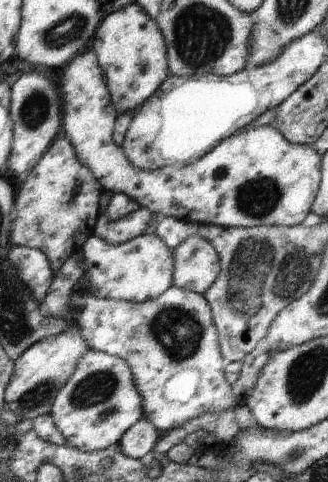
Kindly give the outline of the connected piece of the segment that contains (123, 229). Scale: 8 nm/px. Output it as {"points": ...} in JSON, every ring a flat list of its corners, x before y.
{"points":[[144,207,130,212,120,220,108,220,105,215,100,215,94,228,94,235,108,244,123,244,141,236,153,219,154,213]]}

